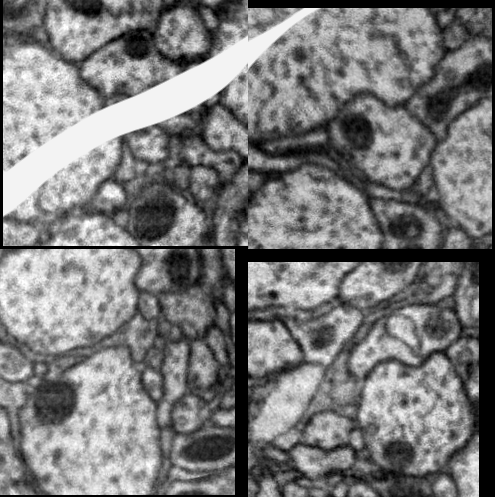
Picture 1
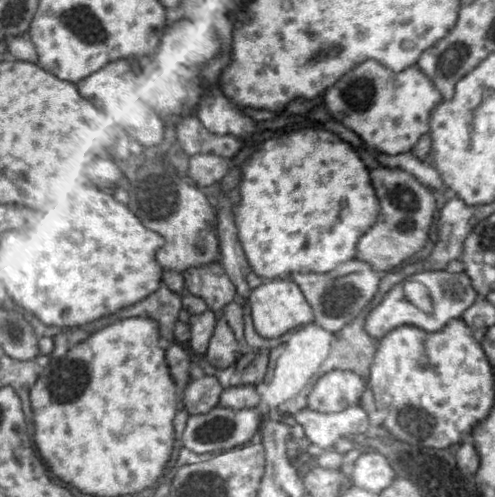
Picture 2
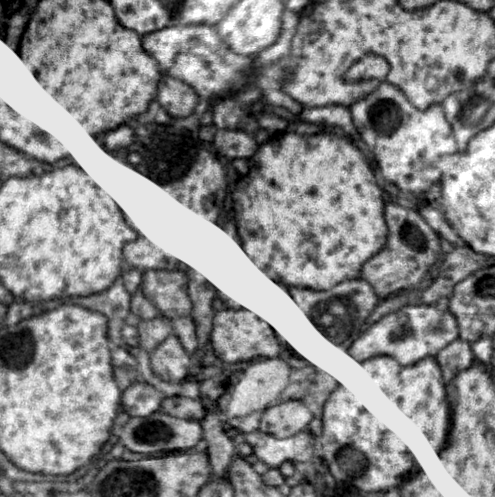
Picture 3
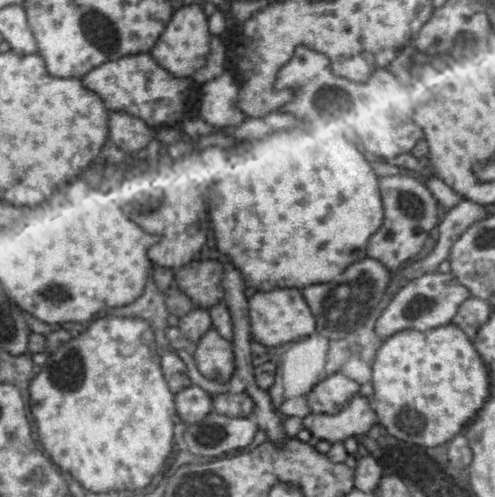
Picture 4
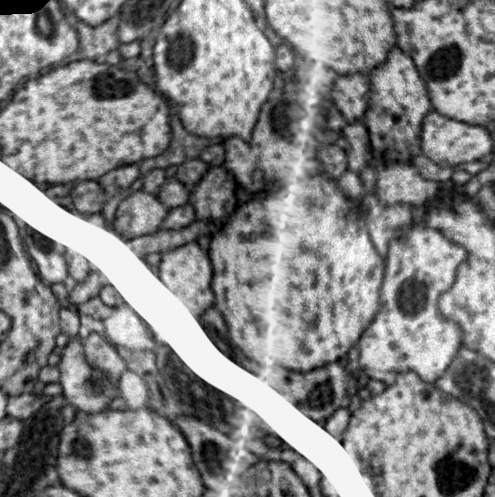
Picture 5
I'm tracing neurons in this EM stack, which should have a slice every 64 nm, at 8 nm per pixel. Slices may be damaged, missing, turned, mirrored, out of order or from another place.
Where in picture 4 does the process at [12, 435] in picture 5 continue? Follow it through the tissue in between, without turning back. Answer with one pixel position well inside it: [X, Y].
[396, 496]

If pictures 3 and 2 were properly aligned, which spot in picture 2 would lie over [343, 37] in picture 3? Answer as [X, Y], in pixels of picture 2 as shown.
[285, 34]

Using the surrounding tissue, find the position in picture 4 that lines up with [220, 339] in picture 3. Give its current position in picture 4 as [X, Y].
[259, 326]

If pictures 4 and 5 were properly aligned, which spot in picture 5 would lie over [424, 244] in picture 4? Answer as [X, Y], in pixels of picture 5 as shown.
[270, 437]

